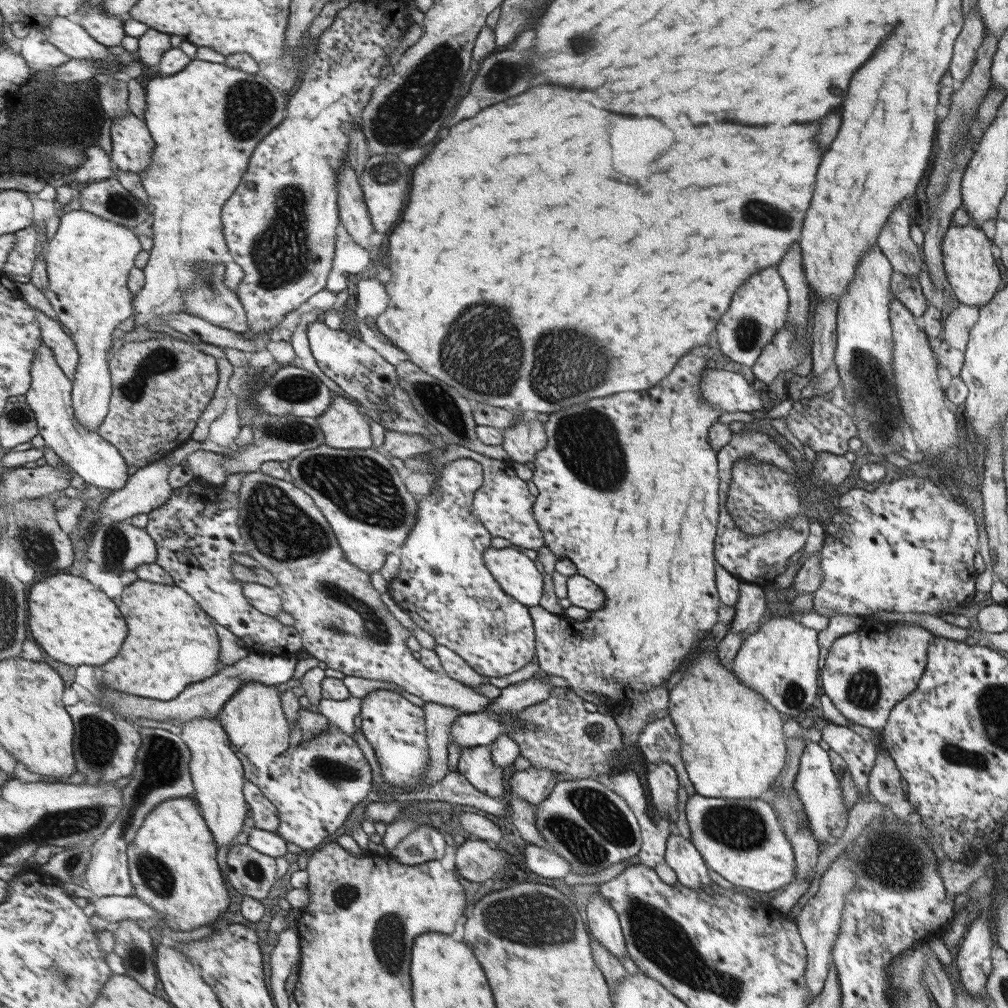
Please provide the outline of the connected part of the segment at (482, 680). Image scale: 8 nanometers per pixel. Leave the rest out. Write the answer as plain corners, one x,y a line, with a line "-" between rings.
436,643
435,653
439,656
442,669
449,678
456,679
469,687
475,687
488,683
488,678
474,671
471,666
450,648

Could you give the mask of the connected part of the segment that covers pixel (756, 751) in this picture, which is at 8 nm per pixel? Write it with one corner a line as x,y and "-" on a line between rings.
694,650
694,659
686,666
684,677
669,690
668,714
680,737
680,756
695,788
706,798
760,798
772,784
777,783
786,764
784,722
780,711
761,694
754,692
732,669
721,664
718,650

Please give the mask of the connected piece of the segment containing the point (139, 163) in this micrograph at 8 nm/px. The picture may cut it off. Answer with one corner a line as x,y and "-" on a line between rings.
129,112
125,116
111,117
111,136
116,168
133,173
144,173
152,167
156,140
144,120

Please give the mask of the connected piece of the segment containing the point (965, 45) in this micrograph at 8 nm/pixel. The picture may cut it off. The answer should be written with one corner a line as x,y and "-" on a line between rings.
975,6
973,11
967,14
962,34
958,35
954,43
953,57
950,61
950,74
957,86
971,73
985,31
980,13

